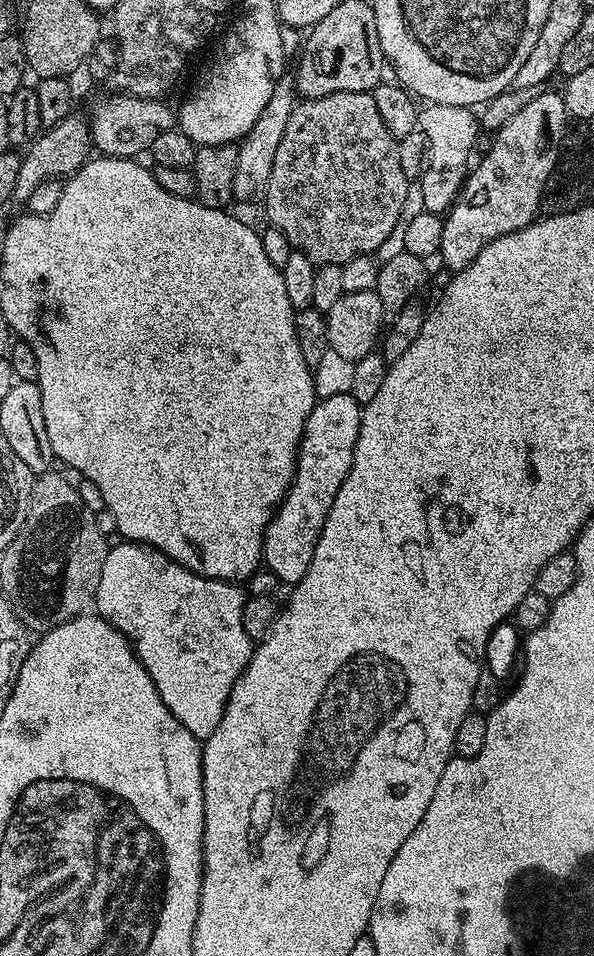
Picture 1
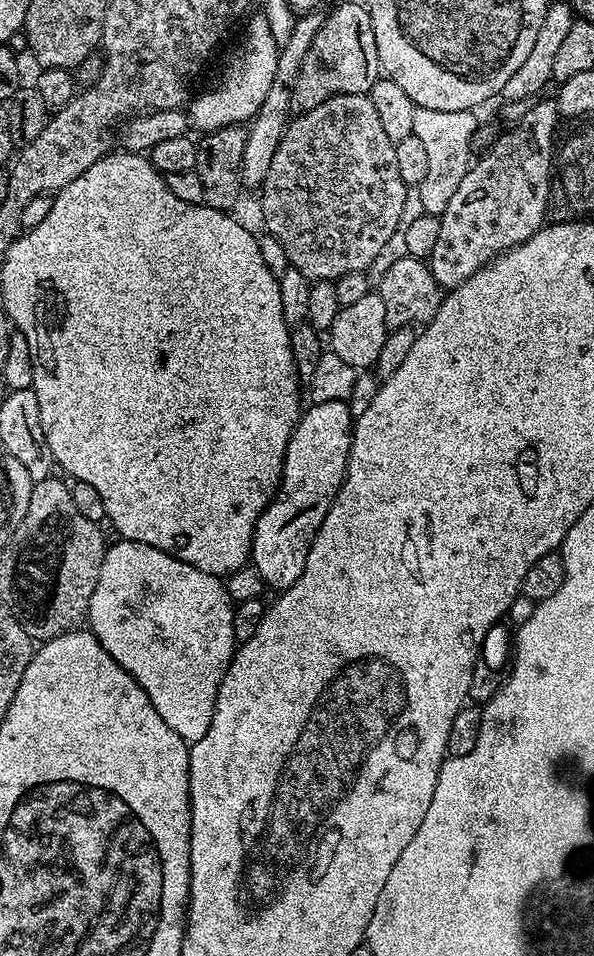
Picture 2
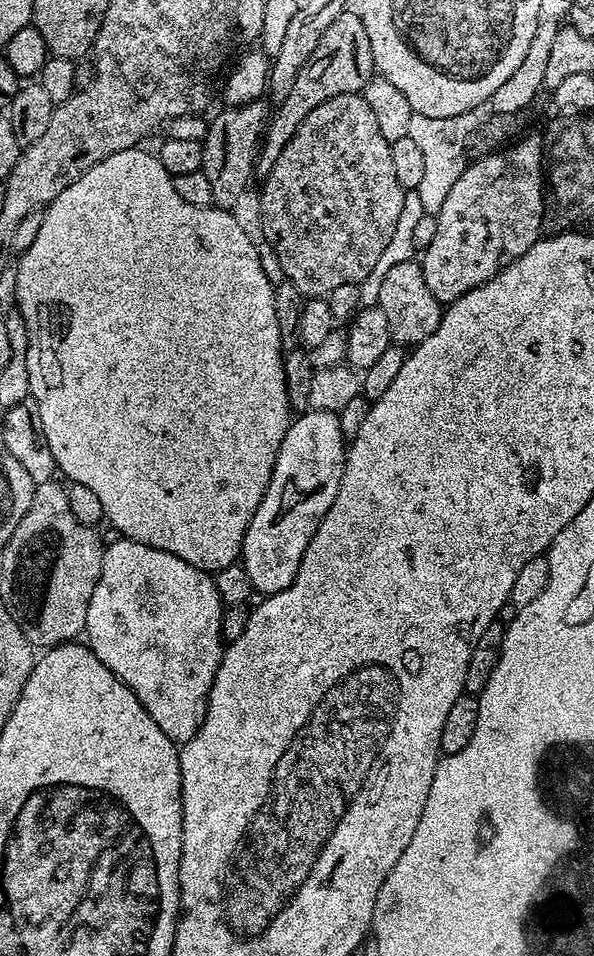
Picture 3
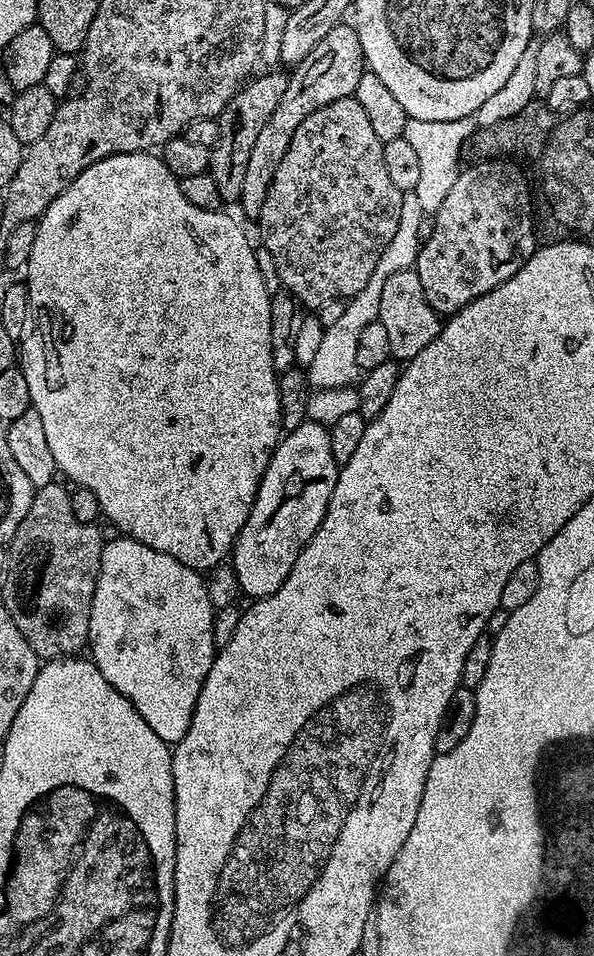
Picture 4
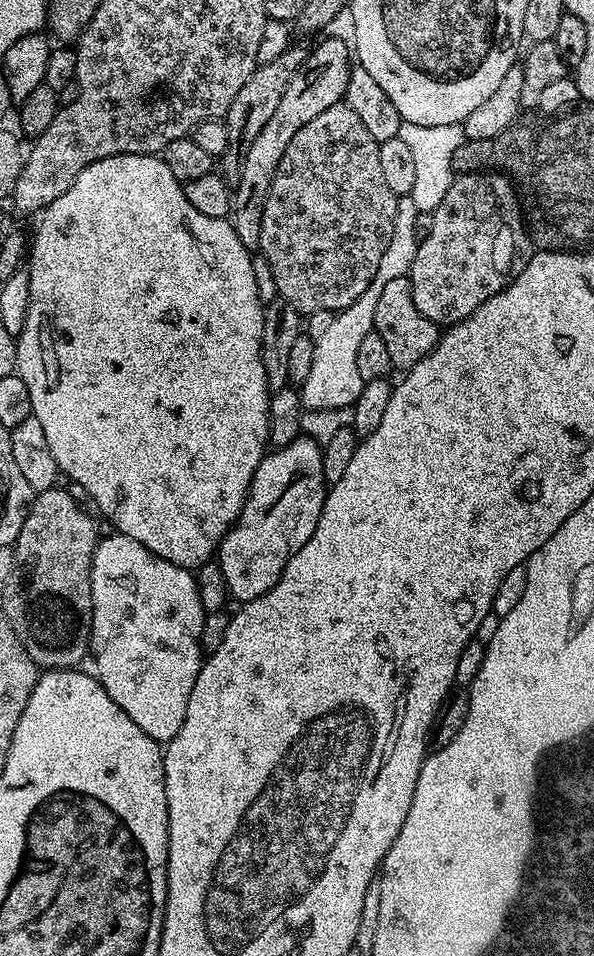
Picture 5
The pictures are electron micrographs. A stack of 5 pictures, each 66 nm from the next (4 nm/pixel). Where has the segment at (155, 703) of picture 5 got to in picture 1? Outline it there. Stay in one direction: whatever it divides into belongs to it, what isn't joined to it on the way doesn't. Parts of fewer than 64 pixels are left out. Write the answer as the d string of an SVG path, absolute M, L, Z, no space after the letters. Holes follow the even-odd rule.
M135 542L119 543L113 543L109 547L106 562L102 562L102 578L98 578L98 590L94 601L95 611L127 636L128 643L136 651L136 657L142 662L146 674L150 674L150 678L154 682L162 702L170 710L170 714L174 714L174 718L178 718L178 722L182 722L182 726L186 726L186 730L190 730L190 734L194 734L197 740L203 742L207 740L210 734L214 734L214 730L222 722L222 714L226 710L230 694L234 690L238 678L244 673L246 666L252 660L254 642L246 634L246 626L242 626L242 610L246 599L245 589L239 583L230 580L215 580L214 578L206 578L197 572L191 572L189 568L184 568L181 564L173 562L170 557L162 554L157 548L150 548L146 544Z

